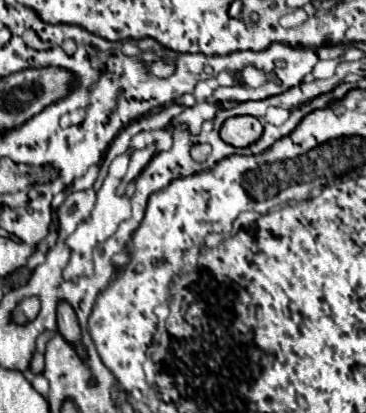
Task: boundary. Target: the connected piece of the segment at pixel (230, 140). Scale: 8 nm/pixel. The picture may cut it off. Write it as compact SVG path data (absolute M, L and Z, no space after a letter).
M233 116L227 118L219 130L221 138L227 144L233 144L235 148L245 148L249 144L253 144L255 140L259 140L263 132L261 122L255 116Z

